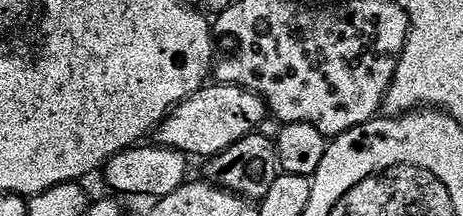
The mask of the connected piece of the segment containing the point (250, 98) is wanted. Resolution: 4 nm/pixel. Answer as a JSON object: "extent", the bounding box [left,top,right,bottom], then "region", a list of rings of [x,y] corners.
{"extent":[157,83,268,157],"region":[[[207,83],[179,104],[158,127],[157,143],[164,148],[175,148],[186,153],[187,157],[219,156],[224,150],[236,146],[240,138],[248,138],[259,131],[262,123],[268,120],[268,109],[264,101],[251,88],[241,88],[235,84]]]}

